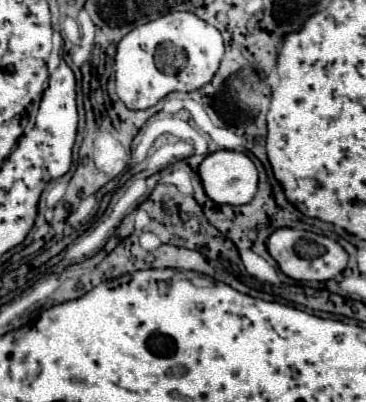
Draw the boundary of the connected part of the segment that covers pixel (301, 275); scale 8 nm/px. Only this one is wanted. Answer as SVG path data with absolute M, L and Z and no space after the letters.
M277 229L267 239L267 251L277 261L279 269L297 281L329 281L335 275L339 275L347 265L347 253L345 249L323 235L311 233L311 231L299 231L299 229Z

